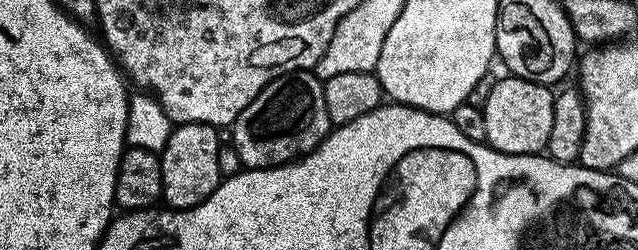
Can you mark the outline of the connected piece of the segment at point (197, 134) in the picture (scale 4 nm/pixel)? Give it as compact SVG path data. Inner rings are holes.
M179 124L171 131L161 150L162 200L171 209L194 208L203 204L218 189L222 180L217 152L220 145L219 129L212 124Z

